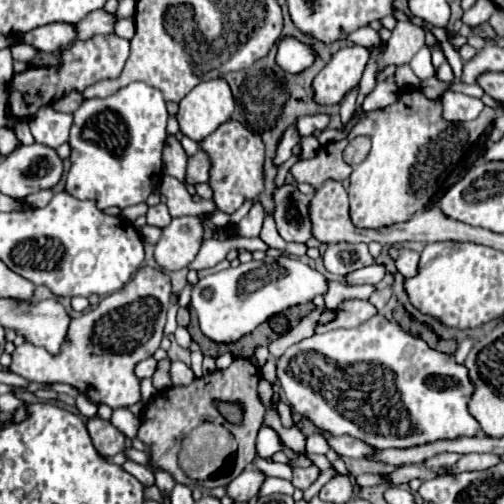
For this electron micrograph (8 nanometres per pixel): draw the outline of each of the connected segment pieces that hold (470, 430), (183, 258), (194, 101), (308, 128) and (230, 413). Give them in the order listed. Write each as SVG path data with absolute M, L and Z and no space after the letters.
M375 314L357 328L313 334L289 346L277 360L277 378L285 400L297 416L311 420L325 434L351 434L373 448L407 448L439 438L473 436L481 430L479 422L467 410L473 392L467 368L431 350L419 336L403 332L397 322L389 322L381 314Z
M183 216L183 218L173 218L173 222L163 228L163 234L155 246L155 260L165 268L165 270L179 270L185 268L193 262L197 256L199 248L203 244L203 220L199 216Z
M223 78L201 82L179 102L177 120L181 132L195 142L201 142L219 124L231 118L233 106L231 88Z
M313 114L313 116L303 116L297 120L297 128L301 136L307 134L317 134L329 126L329 114Z
M215 400L215 406L223 414L223 418L227 418L229 422L233 422L233 424L243 422L243 408L237 402L219 402L219 400Z

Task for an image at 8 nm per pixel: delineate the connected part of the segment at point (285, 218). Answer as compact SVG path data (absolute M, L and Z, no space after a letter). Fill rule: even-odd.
M281 184L273 190L273 218L277 224L277 232L285 242L307 242L311 234L311 214L307 214L307 206L311 198L301 194L297 184Z

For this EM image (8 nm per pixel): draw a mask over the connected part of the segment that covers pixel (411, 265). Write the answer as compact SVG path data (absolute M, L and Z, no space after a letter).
M391 246L389 248L389 258L395 262L397 270L403 276L415 276L417 274L417 262L419 262L419 252L403 248L403 246Z

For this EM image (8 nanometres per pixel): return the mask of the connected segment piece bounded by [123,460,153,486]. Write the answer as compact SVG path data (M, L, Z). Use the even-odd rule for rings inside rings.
M127 460L125 464L123 464L123 468L129 472L129 474L133 474L141 484L153 484L153 472L149 470L149 468L145 468L145 466L141 466L141 464L135 464L135 462L131 462L131 460Z

